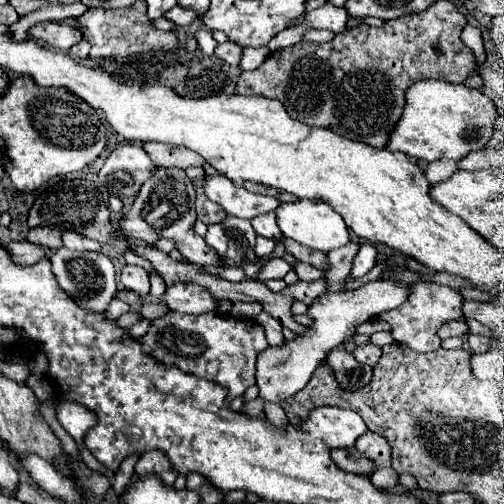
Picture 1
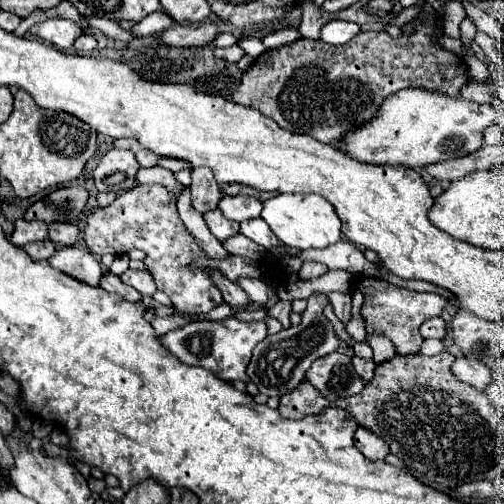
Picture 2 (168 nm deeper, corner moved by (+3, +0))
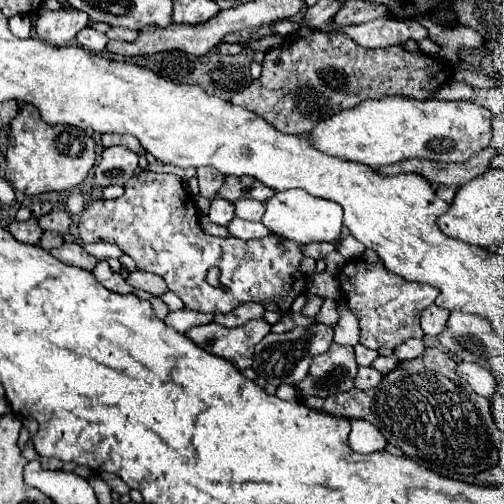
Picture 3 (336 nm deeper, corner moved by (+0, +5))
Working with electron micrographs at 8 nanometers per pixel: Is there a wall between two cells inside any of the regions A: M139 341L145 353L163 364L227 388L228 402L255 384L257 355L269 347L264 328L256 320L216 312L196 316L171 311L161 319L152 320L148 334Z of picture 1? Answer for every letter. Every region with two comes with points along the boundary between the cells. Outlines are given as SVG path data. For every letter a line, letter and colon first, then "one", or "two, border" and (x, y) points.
A: one

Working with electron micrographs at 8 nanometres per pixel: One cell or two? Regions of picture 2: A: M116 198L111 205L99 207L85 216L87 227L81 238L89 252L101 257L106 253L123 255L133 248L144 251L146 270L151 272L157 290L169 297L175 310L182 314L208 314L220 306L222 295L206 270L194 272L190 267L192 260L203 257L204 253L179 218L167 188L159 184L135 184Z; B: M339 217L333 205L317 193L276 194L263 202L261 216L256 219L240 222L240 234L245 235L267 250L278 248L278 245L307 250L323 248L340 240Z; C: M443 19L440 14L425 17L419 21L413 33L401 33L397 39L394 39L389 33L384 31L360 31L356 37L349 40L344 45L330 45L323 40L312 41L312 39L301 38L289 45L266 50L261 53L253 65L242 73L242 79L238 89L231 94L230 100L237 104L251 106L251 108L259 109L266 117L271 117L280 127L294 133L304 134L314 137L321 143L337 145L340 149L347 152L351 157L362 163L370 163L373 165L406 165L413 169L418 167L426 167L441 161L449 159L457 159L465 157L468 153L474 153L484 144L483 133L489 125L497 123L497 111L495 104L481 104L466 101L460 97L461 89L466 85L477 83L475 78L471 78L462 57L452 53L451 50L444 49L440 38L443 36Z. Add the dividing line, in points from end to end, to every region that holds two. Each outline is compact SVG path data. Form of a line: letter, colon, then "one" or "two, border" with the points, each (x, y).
A: one
B: two, border (259, 216), (266, 222), (280, 243)
C: two, border (459, 96), (422, 87), (397, 90), (380, 105), (373, 118), (349, 132), (337, 145)

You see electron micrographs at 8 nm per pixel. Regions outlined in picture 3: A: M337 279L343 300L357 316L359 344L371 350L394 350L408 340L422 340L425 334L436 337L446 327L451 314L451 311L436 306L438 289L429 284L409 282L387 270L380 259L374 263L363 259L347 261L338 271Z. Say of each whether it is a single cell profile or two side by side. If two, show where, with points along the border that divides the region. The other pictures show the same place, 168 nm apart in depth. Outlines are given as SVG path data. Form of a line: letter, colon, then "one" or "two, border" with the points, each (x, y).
A: two, border (434, 303), (429, 305), (419, 315), (419, 325), (424, 335)

